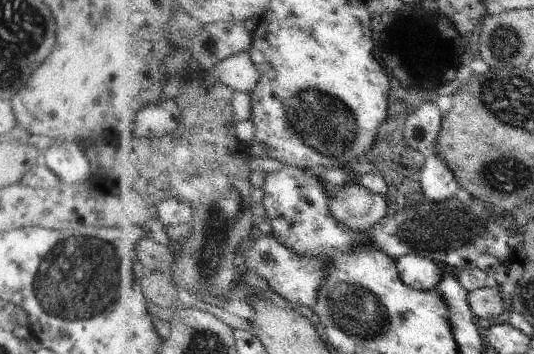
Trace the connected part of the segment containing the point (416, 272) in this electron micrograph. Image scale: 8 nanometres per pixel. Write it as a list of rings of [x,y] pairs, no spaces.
[[[412,253],[399,259],[399,270],[408,285],[427,292],[440,287],[447,269],[432,258]]]

